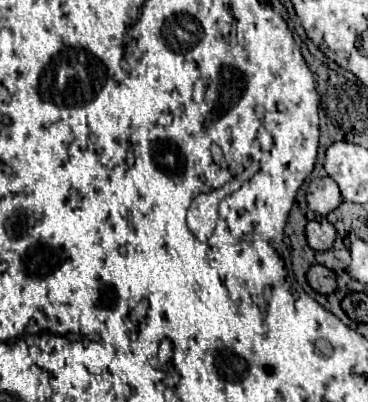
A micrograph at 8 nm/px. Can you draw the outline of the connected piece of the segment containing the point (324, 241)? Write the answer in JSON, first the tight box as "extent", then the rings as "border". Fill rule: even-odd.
{"extent":[304,218,336,252],"border":[[[316,218],[316,220],[308,222],[304,234],[306,234],[308,246],[314,250],[320,250],[320,252],[332,248],[334,238],[336,238],[336,230],[326,218]]]}

